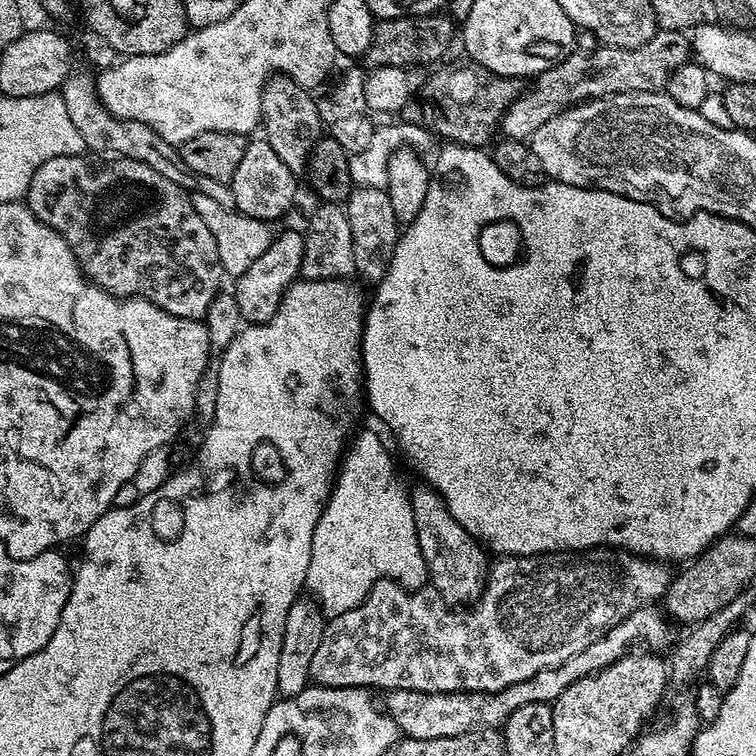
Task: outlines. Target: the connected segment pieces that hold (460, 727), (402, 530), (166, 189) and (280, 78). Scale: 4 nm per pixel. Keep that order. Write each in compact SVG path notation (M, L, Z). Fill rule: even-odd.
M659 607L636 608L625 620L618 622L618 626L598 638L598 642L586 646L582 654L574 654L574 658L562 662L556 668L542 670L534 674L534 678L526 678L526 682L518 682L501 692L415 692L394 688L385 695L388 697L382 700L382 704L388 717L409 740L457 736L478 727L499 729L506 718L518 710L518 706L527 706L530 702L551 704L558 694L562 694L562 690L566 690L566 686L578 682L578 678L600 672L633 650L664 650L664 625L669 622L669 617Z
M364 432L358 436L351 441L341 459L332 495L328 497L328 505L322 510L322 518L318 518L318 526L314 526L310 570L306 574L307 591L328 618L346 614L346 610L354 610L368 597L379 580L393 580L409 590L428 584L426 558L422 558L418 534L414 530L412 502L406 488L404 492L399 478L396 477L392 456L384 449L378 433Z
M92 154L50 158L50 162L42 162L42 166L38 166L38 170L34 170L34 178L30 178L26 203L37 220L50 226L50 230L54 230L68 243L84 275L111 296L143 298L149 304L156 304L162 310L166 310L178 318L203 321L205 314L210 310L210 302L214 302L214 298L219 296L222 291L220 283L225 283L226 277L222 262L218 258L218 245L214 242L214 234L210 234L206 222L202 222L202 217L198 215L198 210L194 210L189 193L179 184L170 182L170 178L166 178L166 174L158 174L158 170L146 166L146 162L123 158L97 158Z
M276 73L262 90L262 136L274 146L274 154L278 154L292 172L303 173L308 167L312 147L322 139L317 97L290 77Z

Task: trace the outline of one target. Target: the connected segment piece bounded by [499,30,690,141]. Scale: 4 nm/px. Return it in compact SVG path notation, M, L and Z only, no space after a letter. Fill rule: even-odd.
M657 31L646 46L634 50L596 46L593 52L573 51L562 62L541 72L523 89L500 120L499 131L509 140L527 141L538 126L546 126L566 108L579 106L593 98L617 96L631 92L664 92L668 80L683 64L690 60L690 40L683 31Z

